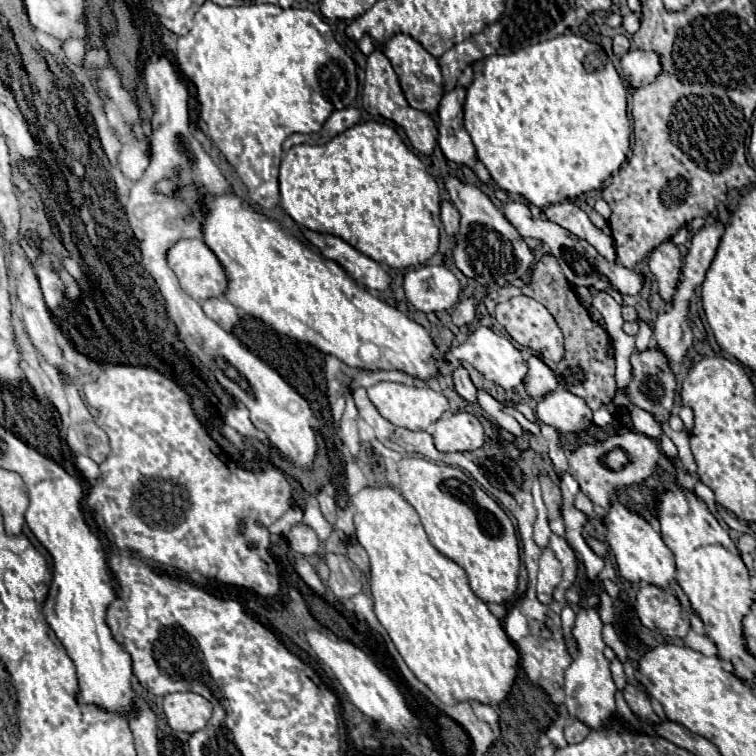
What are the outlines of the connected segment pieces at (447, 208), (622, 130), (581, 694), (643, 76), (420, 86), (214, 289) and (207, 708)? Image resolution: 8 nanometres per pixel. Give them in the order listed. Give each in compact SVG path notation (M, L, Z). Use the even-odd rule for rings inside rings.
M449 201L441 203L441 221L443 221L443 227L445 227L447 235L453 237L455 231L459 231L459 213Z
M559 35L555 39L549 39L549 41L531 45L531 47L523 47L511 55L493 55L493 57L487 57L475 63L475 79L467 89L467 101L465 101L465 129L473 139L477 157L481 159L481 163L487 167L489 175L501 189L505 189L507 193L525 197L535 207L547 207L553 203L579 197L581 193L599 189L607 181L607 177L611 177L625 163L625 157L629 151L629 133L631 133L627 111L625 111L627 109L625 95L627 95L625 85L619 73L615 71L611 59L603 51L603 47L589 43L577 35Z
M581 607L575 625L573 625L573 637L577 641L577 657L565 671L565 707L569 709L569 715L583 721L591 729L599 729L609 723L609 717L615 713L615 683L611 679L609 661L603 657L605 643L601 639L603 621L599 617L597 607Z
M629 51L621 57L621 69L631 87L643 87L659 75L659 57L651 51Z
M395 35L385 45L385 55L391 61L397 77L399 77L399 83L401 83L401 89L405 93L407 103L411 107L419 109L419 111L435 113L437 105L439 105L439 101L443 97L443 91L445 91L445 83L443 83L439 61L431 53L427 53L415 39L411 39L407 35Z
M179 239L167 251L167 263L195 301L221 297L227 287L223 267L203 239Z
M191 691L169 693L163 697L163 713L171 729L195 733L207 725L211 717L211 703Z

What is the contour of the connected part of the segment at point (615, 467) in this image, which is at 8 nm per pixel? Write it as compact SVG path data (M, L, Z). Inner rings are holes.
M615 447L603 455L603 465L611 471L621 471L627 463L629 463L629 455L619 447Z

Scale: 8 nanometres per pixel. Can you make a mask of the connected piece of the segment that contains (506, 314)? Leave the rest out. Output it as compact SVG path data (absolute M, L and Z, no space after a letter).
M513 297L505 303L499 303L495 309L495 319L507 329L507 333L523 347L533 349L541 359L549 361L561 361L565 355L565 343L563 343L563 333L559 325L555 323L553 315L535 299L531 297Z

